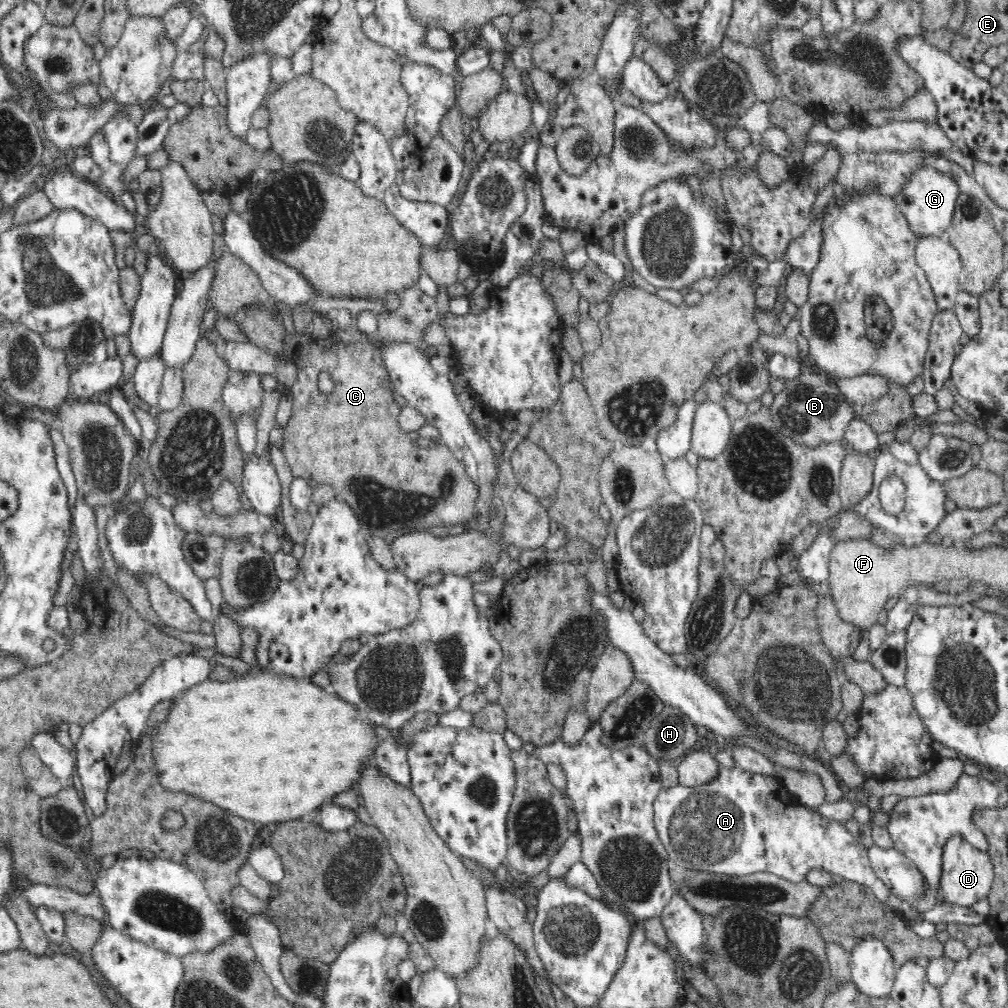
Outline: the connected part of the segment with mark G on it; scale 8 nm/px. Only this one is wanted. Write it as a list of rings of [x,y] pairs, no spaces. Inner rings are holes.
[[[926,165],[914,168],[909,182],[892,199],[900,207],[900,211],[908,221],[908,226],[915,235],[919,238],[940,237],[945,235],[947,228],[951,225],[959,193],[958,185],[953,178]]]

